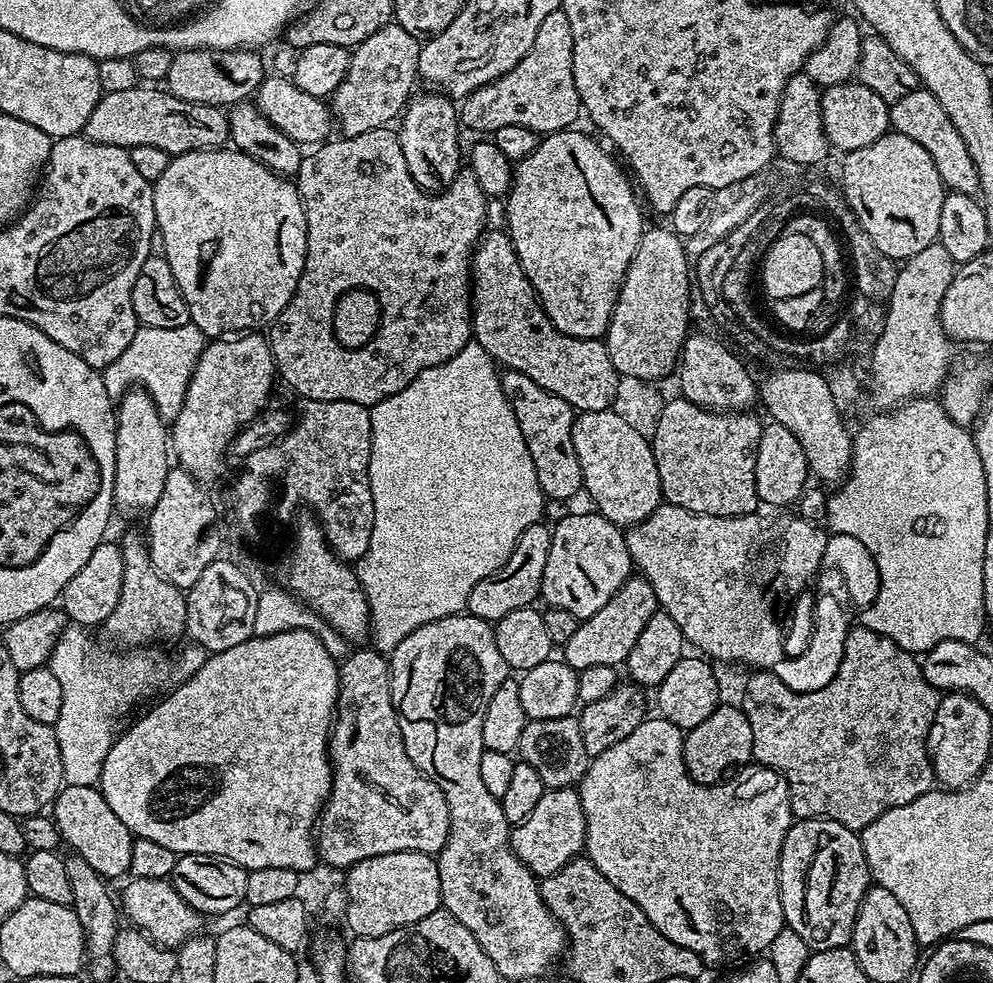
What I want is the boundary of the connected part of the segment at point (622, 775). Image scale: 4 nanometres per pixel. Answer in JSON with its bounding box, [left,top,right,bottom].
[578,714,794,965]

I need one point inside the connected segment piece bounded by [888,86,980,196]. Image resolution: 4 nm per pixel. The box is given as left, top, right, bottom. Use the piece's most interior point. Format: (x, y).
(918, 115)

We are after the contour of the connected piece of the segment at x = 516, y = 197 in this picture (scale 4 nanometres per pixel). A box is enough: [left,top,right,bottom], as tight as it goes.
[506,131,646,340]

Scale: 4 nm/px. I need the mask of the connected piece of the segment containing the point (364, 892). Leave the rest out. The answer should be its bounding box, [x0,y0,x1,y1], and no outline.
[342,852,441,937]

